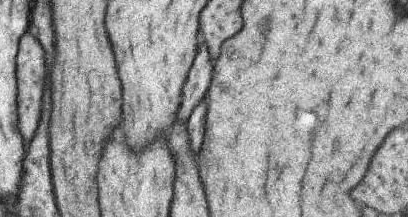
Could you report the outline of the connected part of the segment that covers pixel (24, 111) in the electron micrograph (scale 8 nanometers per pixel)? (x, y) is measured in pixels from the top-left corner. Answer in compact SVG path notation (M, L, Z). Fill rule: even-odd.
M23 33L17 49L17 131L27 145L39 123L39 109L45 85L45 61L39 43Z

